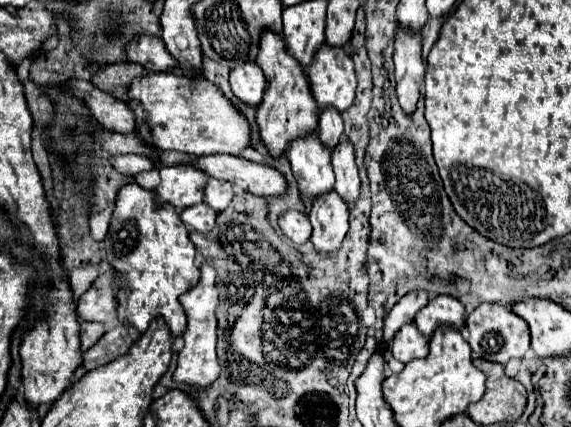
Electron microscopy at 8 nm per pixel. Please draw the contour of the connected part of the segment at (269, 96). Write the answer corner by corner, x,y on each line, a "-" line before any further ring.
263,33
261,45
259,45
259,55
257,55
257,65
263,69
265,79
267,79
267,89
263,95
263,101
257,107
257,125
259,125
259,137
269,149
271,157
281,157
289,145
317,129
319,115
317,115
317,105
313,103
313,95
307,83
307,77
289,57
283,49
283,37
277,33

